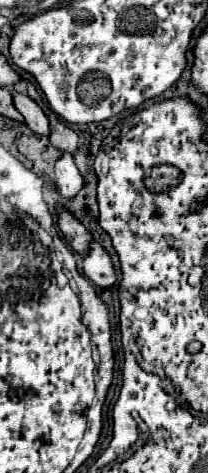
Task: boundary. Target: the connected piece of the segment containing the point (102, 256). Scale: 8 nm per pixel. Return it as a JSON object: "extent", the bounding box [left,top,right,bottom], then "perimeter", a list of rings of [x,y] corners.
{"extent":[84,240,116,288],"perimeter":[[[94,240],[90,242],[90,252],[84,256],[84,274],[100,288],[110,288],[116,282],[108,252]]]}

